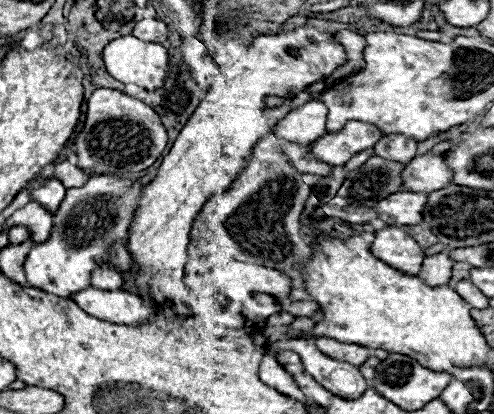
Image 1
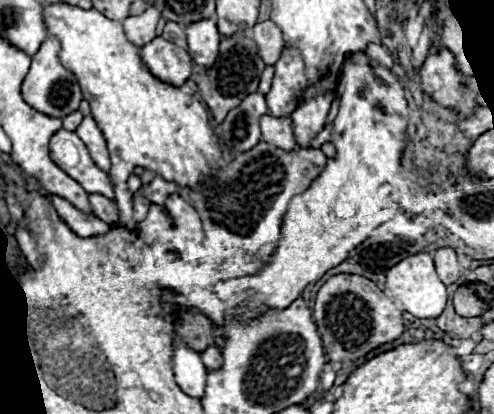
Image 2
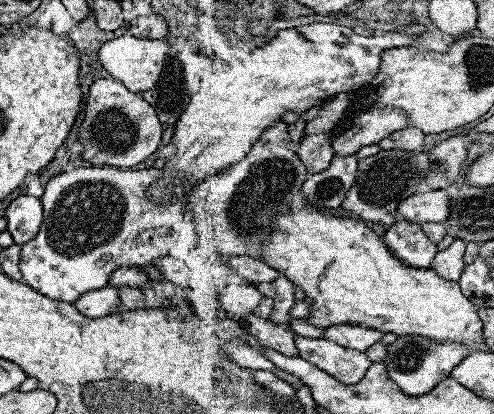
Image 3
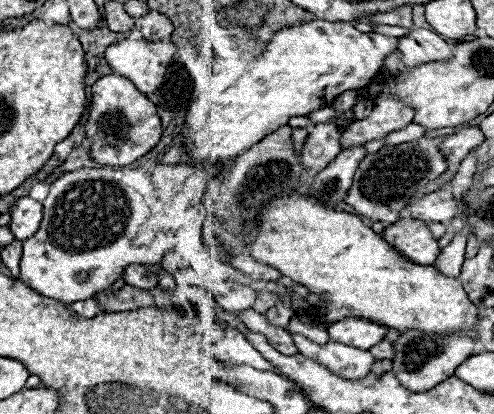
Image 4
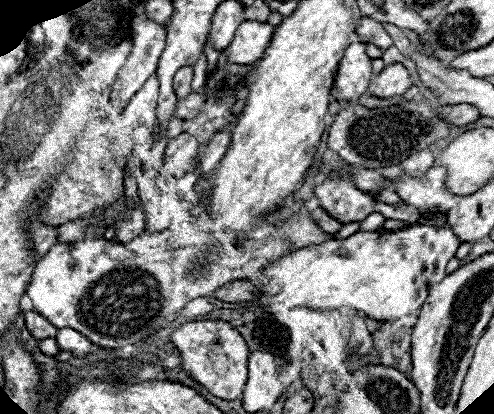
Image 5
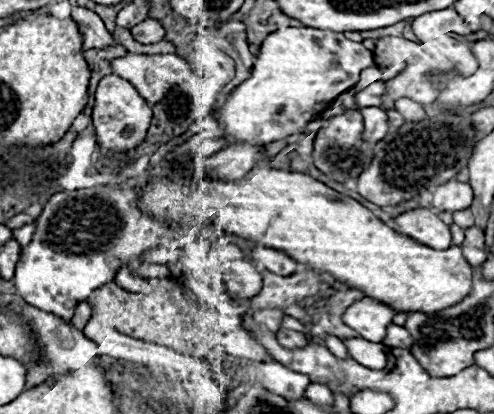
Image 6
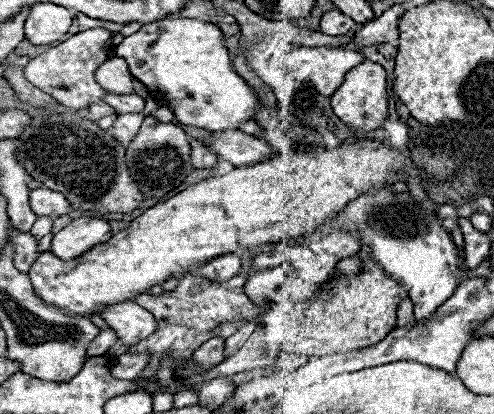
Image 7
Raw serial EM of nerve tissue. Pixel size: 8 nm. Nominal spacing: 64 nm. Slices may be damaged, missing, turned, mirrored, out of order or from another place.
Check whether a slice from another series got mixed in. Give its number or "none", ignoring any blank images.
none

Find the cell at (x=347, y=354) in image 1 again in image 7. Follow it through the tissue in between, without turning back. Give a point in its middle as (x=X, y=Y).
(x=131, y=324)

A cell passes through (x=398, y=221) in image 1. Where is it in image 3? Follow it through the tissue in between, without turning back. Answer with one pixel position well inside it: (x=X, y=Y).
(x=433, y=207)

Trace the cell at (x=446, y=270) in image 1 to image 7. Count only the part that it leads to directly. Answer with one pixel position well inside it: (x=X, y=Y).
(x=25, y=246)

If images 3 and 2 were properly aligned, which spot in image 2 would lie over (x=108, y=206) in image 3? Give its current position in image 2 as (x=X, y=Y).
(x=281, y=342)

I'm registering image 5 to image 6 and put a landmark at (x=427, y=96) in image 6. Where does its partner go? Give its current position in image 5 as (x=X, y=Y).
(x=443, y=172)

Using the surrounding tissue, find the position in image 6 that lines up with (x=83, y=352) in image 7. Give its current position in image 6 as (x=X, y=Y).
(x=419, y=344)

